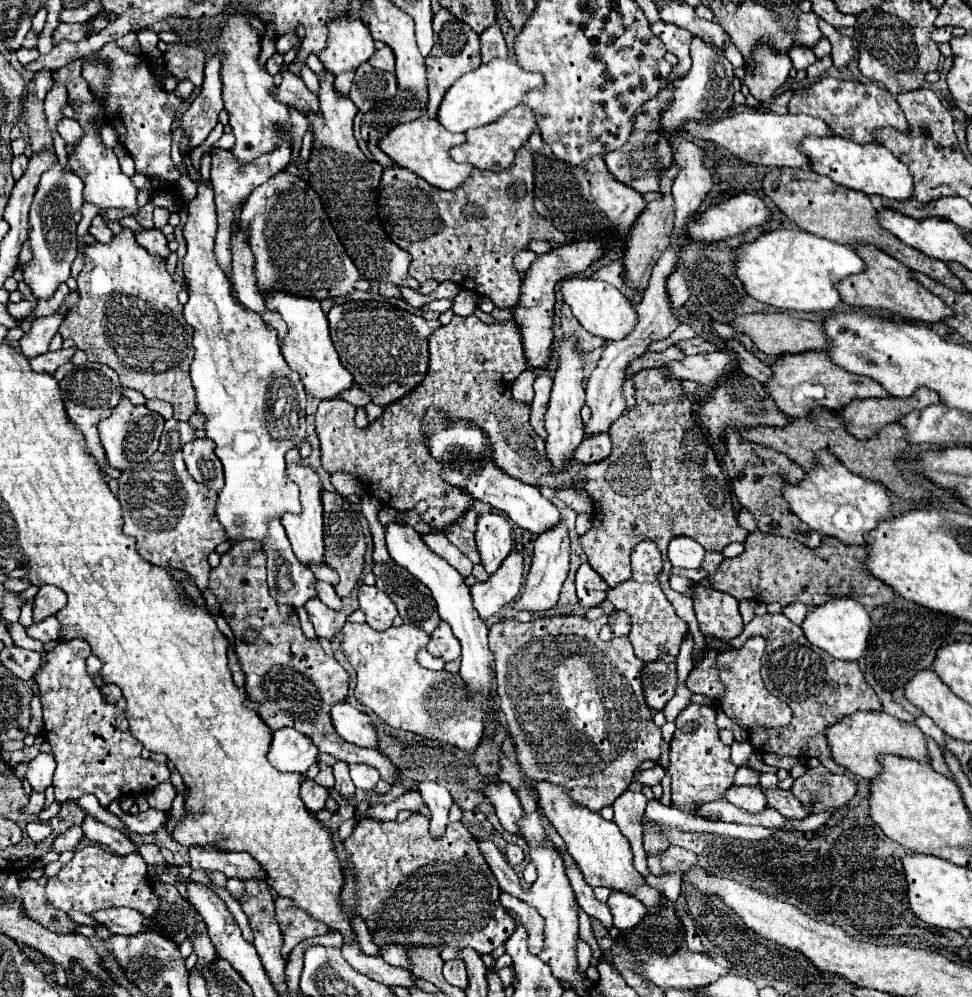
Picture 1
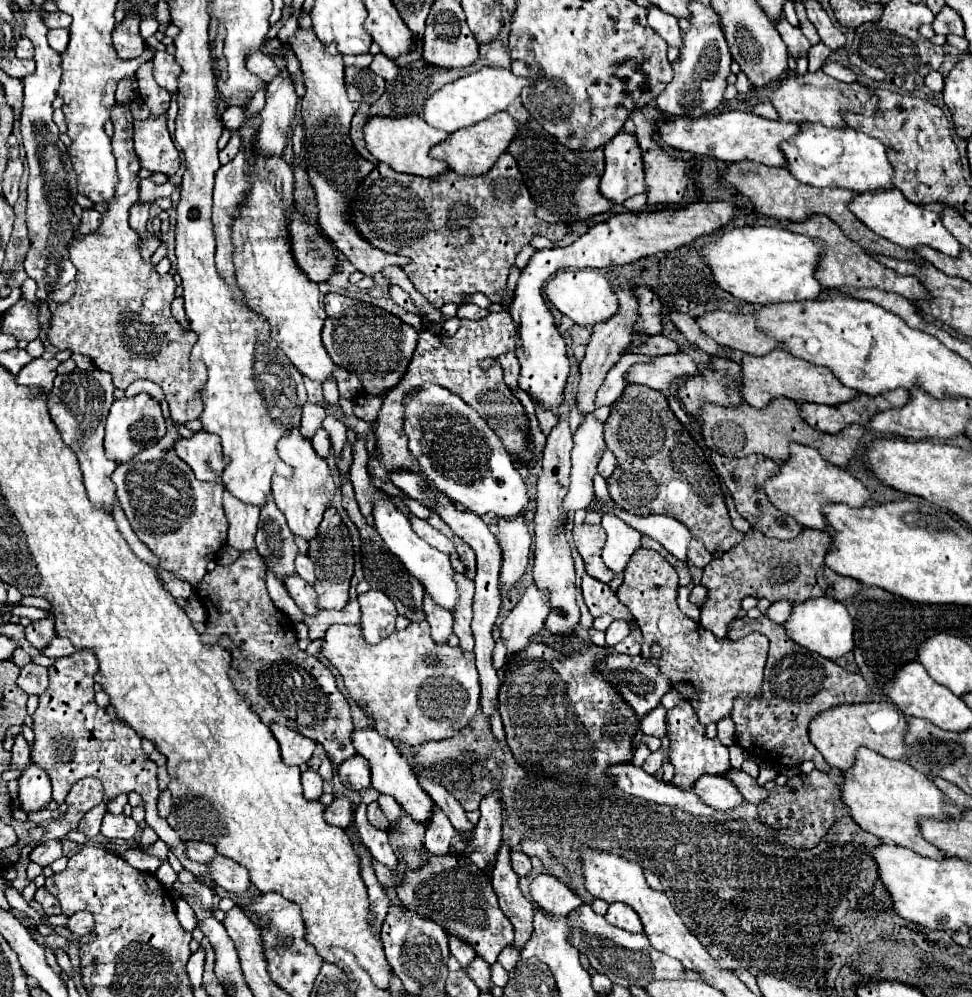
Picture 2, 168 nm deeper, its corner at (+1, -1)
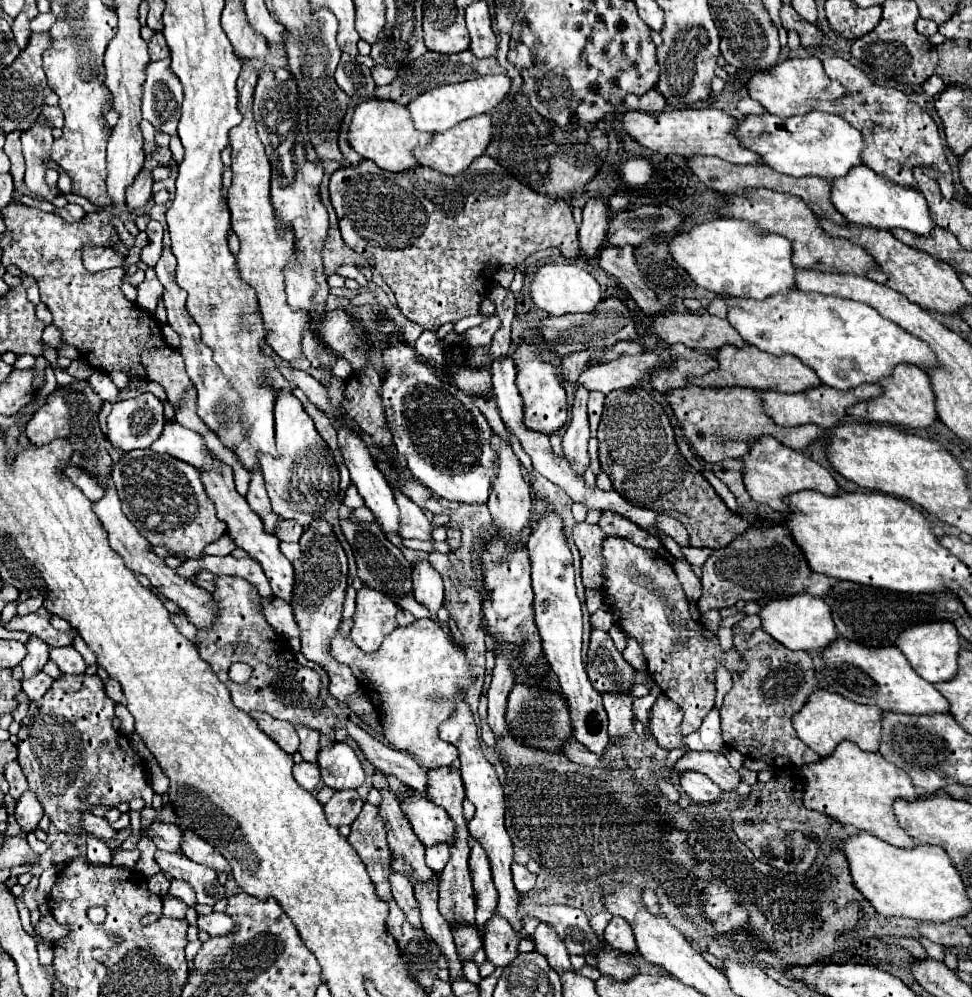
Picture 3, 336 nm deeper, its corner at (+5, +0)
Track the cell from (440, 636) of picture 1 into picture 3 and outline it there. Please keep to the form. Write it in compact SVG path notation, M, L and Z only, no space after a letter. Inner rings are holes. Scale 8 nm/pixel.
M418 561L412 567L412 583L414 583L414 597L432 613L438 613L444 599L444 587L440 573L430 565L430 561Z

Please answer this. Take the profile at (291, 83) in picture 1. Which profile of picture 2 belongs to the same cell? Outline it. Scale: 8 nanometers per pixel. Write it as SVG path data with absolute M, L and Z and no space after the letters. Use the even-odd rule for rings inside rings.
M252 54L252 58L248 58L248 70L252 70L264 82L270 82L274 78L292 78L292 74L288 70L280 70L274 58L268 54Z

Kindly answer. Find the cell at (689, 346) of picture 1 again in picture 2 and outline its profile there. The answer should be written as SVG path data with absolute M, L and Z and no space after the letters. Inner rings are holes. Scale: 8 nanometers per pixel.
M656 334L656 336L650 336L648 342L644 342L644 346L640 346L640 350L634 350L634 352L648 354L648 356L662 356L662 354L676 354L676 352L680 352L680 348L668 336Z

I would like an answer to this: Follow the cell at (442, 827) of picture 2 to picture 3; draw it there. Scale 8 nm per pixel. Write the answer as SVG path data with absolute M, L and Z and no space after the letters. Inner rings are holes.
M436 845L436 849L426 849L426 865L434 871L440 873L450 859L450 849L446 845Z

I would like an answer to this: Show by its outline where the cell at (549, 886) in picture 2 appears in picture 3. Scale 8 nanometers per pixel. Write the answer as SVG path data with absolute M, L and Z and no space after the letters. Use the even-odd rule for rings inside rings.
M538 925L536 933L534 933L534 943L536 943L536 951L546 957L548 965L556 971L556 973L566 973L572 969L570 959L568 959L568 951L564 941L560 941L560 937L552 931L550 925Z

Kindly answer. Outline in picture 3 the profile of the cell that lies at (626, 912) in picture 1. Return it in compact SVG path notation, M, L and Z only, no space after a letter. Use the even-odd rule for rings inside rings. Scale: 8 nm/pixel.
M614 917L608 923L608 927L604 931L604 939L608 945L612 945L612 949L616 949L620 953L634 953L636 951L636 941L632 937L632 929L620 917Z

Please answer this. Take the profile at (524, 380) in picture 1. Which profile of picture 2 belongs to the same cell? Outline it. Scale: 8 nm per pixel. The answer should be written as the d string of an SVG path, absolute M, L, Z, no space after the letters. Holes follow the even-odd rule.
M506 354L504 358L498 358L500 366L504 368L504 380L506 380L506 386L508 388L518 388L518 376L520 376L520 366L518 366L518 360L514 354Z

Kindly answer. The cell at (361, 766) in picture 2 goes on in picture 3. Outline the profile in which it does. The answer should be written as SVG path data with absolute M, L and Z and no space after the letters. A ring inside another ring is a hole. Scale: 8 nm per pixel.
M330 743L318 751L318 767L322 781L336 789L358 789L364 783L364 769L346 743Z

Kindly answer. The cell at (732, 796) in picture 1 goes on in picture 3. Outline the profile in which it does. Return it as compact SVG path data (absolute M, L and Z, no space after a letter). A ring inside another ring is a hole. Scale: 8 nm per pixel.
M696 771L680 773L680 787L696 803L714 803L722 795L716 783L712 783L706 775Z

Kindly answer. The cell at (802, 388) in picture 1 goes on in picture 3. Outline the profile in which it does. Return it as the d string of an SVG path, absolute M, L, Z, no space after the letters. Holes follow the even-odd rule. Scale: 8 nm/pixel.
M724 345L718 349L718 353L714 355L714 359L718 361L718 369L708 371L702 377L688 377L690 383L694 385L712 385L712 387L750 387L750 389L772 389L772 391L780 391L780 393L798 393L798 391L806 391L808 387L816 387L820 385L820 379L816 377L816 373L812 373L812 369L808 369L806 365L802 365L800 359L792 357L792 355L772 355L772 353L764 353L752 345L742 345L742 347L734 347L734 345Z

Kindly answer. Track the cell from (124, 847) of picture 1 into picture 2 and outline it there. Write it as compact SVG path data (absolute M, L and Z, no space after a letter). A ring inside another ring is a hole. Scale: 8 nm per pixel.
M132 846L126 852L122 852L120 856L126 862L130 862L134 868L140 868L140 870L146 870L146 872L156 872L156 868L160 866L160 860L156 856L146 854L140 846Z

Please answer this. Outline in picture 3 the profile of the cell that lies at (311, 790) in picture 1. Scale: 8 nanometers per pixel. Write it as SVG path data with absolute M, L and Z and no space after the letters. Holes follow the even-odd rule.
M302 761L298 765L292 767L292 775L294 779L306 789L306 791L312 791L318 781L320 781L320 771L318 771L318 765L314 763L308 763L308 761Z

